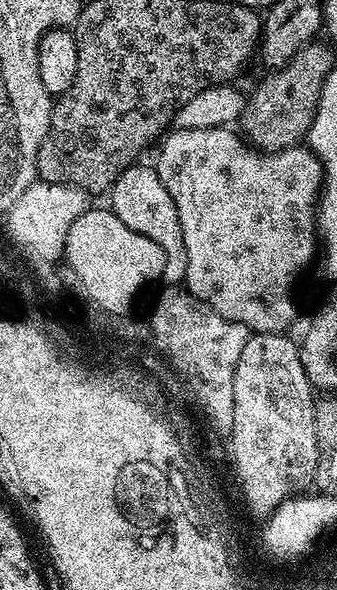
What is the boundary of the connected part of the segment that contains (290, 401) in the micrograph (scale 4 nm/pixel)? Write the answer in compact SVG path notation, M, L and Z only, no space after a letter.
M252 333L251 338L245 344L241 356L237 360L237 368L233 376L233 407L236 415L233 419L233 428L229 435L231 441L231 458L235 461L235 474L239 477L239 482L243 485L243 498L247 501L247 506L255 514L268 516L287 498L294 498L296 495L302 495L314 483L315 473L318 468L318 446L317 446L317 429L314 427L314 412L317 401L316 391L313 389L311 381L307 378L305 368L301 364L301 356L296 339L286 338L286 333L277 334L257 334Z

